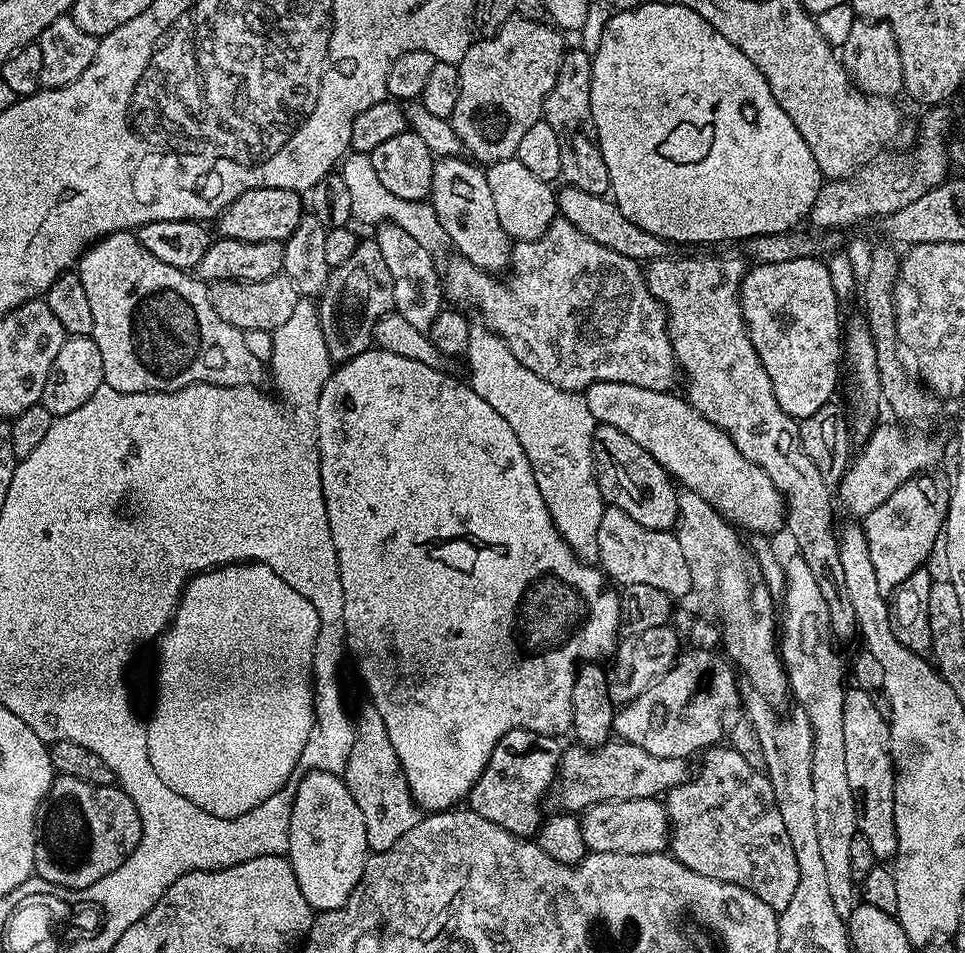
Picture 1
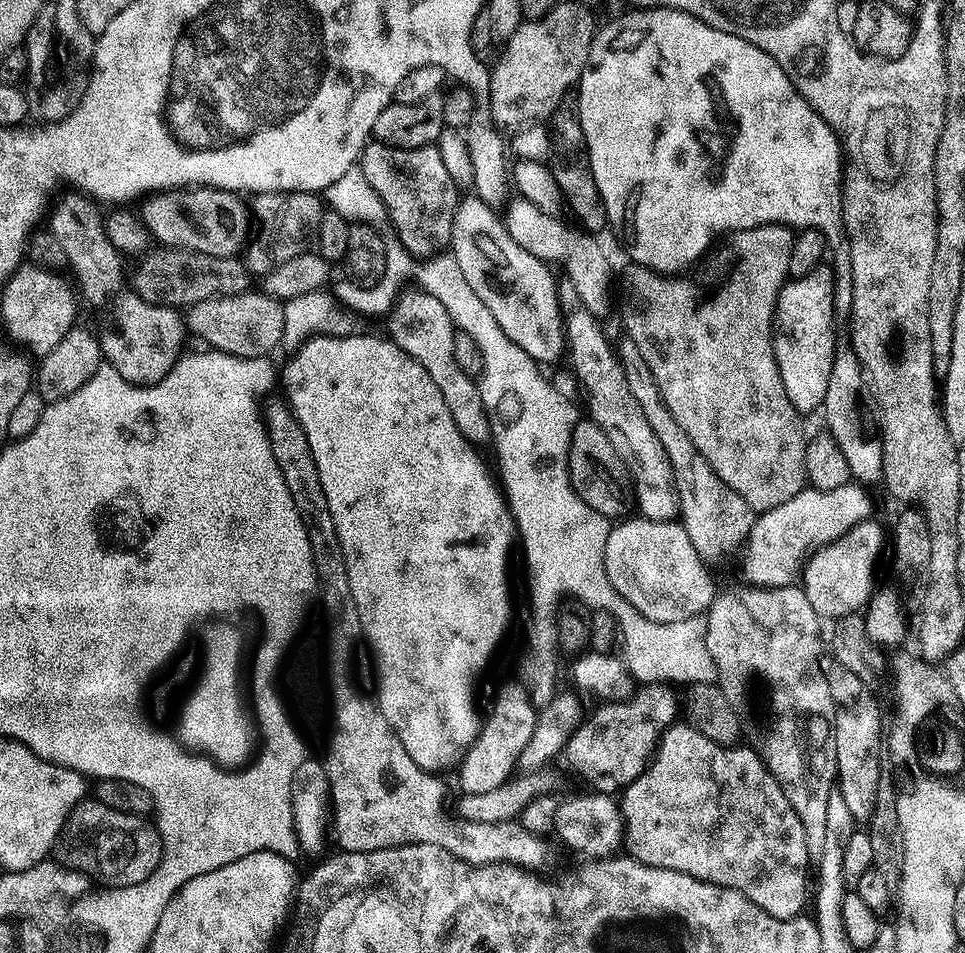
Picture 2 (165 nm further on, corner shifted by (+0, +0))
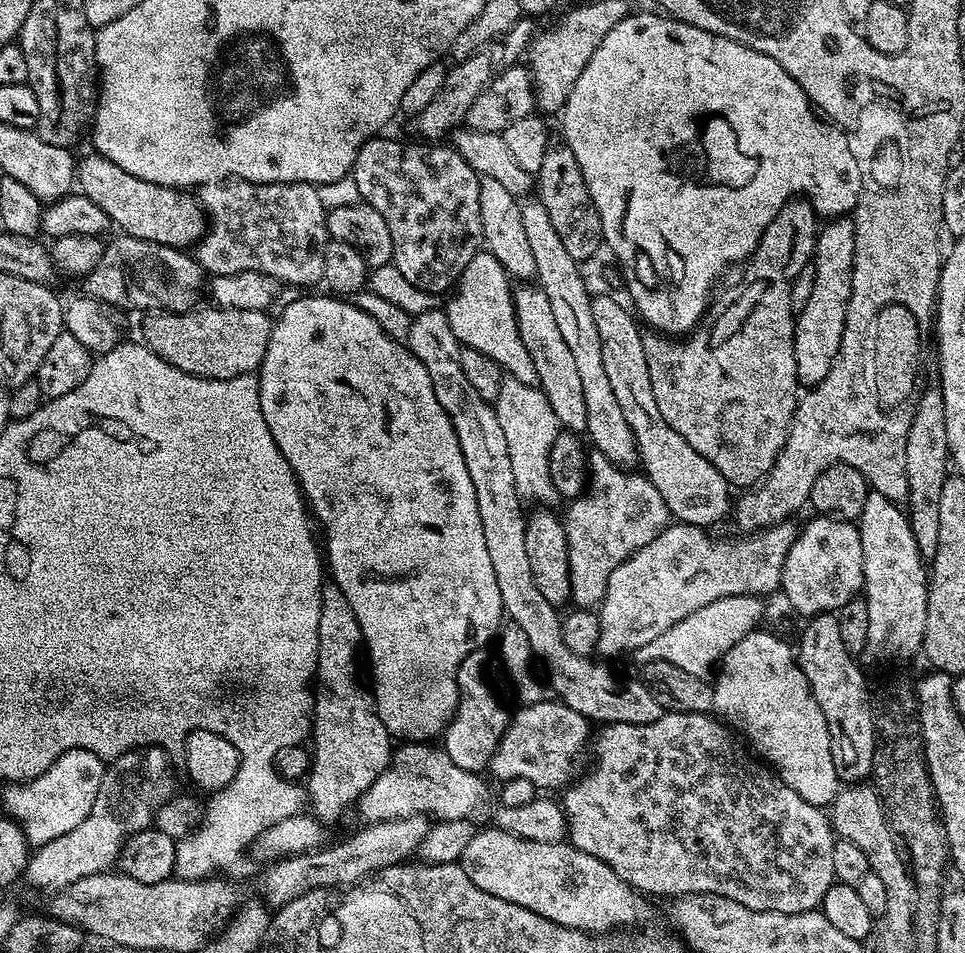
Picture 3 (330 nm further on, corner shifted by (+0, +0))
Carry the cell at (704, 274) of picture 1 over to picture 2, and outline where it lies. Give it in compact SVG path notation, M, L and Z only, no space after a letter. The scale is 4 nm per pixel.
M763 224L757 228L747 228L744 232L735 233L732 244L732 249L728 252L728 260L720 260L716 264L716 269L713 270L712 276L716 280L720 280L711 288L708 284L699 284L696 280L687 280L687 275L684 274L665 274L662 272L655 272L654 270L642 266L641 264L629 263L628 269L624 273L619 273L618 282L620 278L620 316L624 319L624 333L627 339L634 342L634 346L638 346L638 354L642 354L642 359L645 360L646 366L650 366L650 374L654 374L654 382L658 382L658 390L662 394L662 402L666 402L666 410L670 410L670 414L674 414L674 422L678 422L678 426L682 426L682 430L686 430L690 442L694 442L694 446L698 446L698 454L702 454L702 458L706 458L710 462L710 466L714 470L714 474L718 474L718 478L722 478L722 482L726 482L726 486L730 486L730 490L734 490L734 494L738 494L748 505L752 507L753 513L759 514L766 510L774 510L774 506L782 506L782 502L790 502L790 498L794 498L794 494L801 492L806 486L806 446L808 445L806 439L806 431L800 425L802 420L801 413L796 411L794 402L790 402L790 398L786 398L786 386L782 386L782 374L778 374L778 362L774 358L774 346L772 345L772 333L774 331L774 313L776 310L776 299L782 290L782 286L789 279L788 271L790 270L790 250L794 246L797 233L789 228L787 224Z

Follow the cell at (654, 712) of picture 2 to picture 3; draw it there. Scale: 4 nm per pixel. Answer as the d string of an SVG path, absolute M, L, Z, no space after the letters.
M549 698L519 709L517 716L511 717L508 729L500 739L500 744L492 755L490 772L500 782L514 778L527 778L534 782L538 790L544 788L563 789L573 779L572 767L584 747L589 747L588 727L590 721L578 710L570 710L559 699Z

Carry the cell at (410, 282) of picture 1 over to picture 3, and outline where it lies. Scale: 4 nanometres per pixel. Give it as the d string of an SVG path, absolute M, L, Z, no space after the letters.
M427 308L420 310L425 312L417 311L413 315L406 346L419 358L422 366L426 366L427 376L434 386L434 396L454 426L466 470L473 483L482 534L486 537L486 551L494 565L494 578L498 581L498 594L502 594L507 619L517 624L522 634L526 634L533 657L541 665L544 663L552 668L550 683L553 693L563 704L570 706L570 710L578 710L590 722L600 720L601 725L654 722L662 715L662 710L658 706L658 698L650 694L643 679L631 680L628 676L619 676L614 669L599 664L604 663L599 659L579 656L570 650L570 646L566 646L558 627L562 620L561 613L556 613L559 612L557 605L546 602L546 598L538 594L534 574L530 574L524 526L526 508L516 493L510 450L506 447L506 437L502 434L496 409L488 400L480 398L474 386L467 381L460 361L462 345L456 339L454 330L450 330L447 311Z

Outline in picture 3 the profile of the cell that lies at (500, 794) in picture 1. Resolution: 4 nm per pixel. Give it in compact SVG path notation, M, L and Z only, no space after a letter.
M483 651L471 652L465 660L460 663L460 668L456 672L456 687L460 705L455 705L450 719L442 733L442 747L446 754L450 754L450 759L457 766L462 766L462 770L483 773L492 763L492 755L503 738L504 732L510 723L509 713L504 713L502 705L496 701L494 693L488 689L488 684L484 680L479 680L480 667L484 664Z

